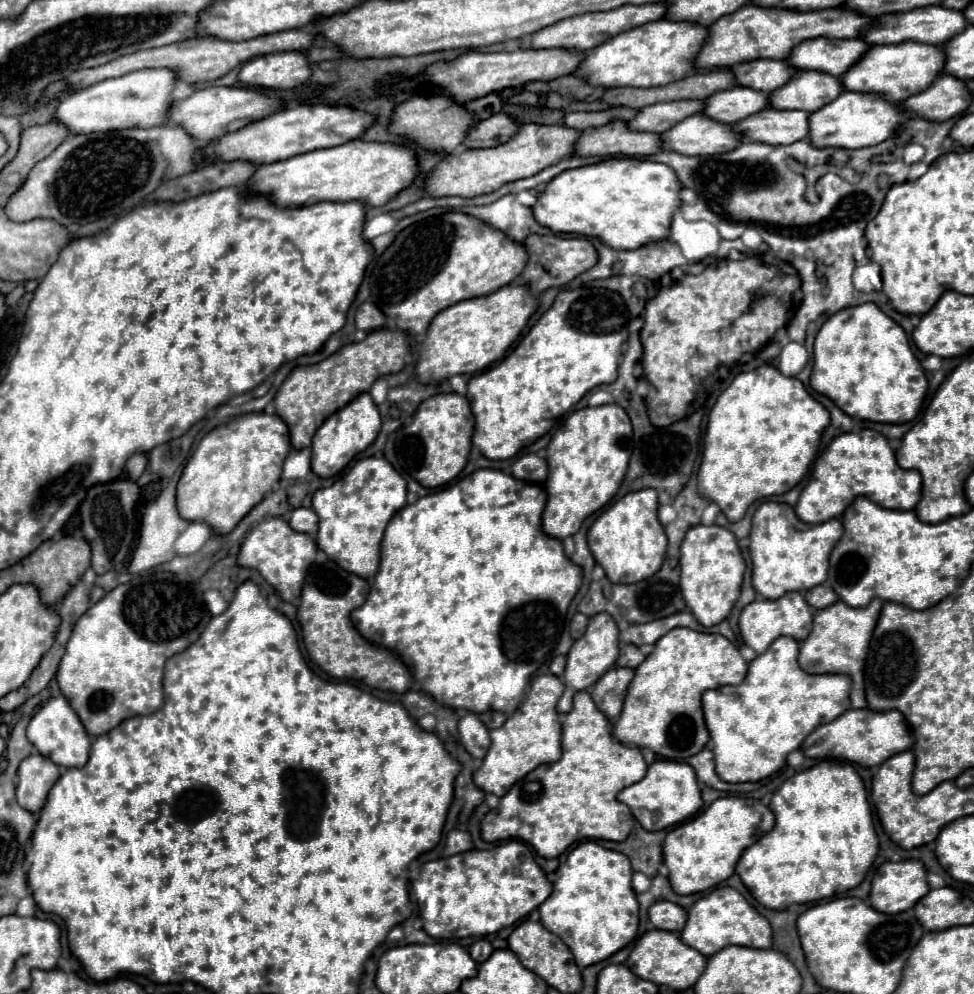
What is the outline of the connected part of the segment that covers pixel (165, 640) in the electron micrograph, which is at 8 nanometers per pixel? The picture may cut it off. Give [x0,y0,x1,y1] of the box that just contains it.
[56,572,210,736]

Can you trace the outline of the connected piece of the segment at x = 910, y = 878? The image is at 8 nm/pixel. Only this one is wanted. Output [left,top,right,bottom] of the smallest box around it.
[870,860,928,914]

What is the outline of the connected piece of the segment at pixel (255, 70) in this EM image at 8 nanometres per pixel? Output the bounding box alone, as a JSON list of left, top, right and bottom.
[238,52,310,90]

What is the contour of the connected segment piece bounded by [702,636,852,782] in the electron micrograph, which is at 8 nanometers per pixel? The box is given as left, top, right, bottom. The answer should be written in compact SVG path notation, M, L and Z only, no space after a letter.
M782 636L772 646L750 662L748 676L738 686L722 686L706 690L702 696L704 718L714 742L716 772L726 782L758 782L786 764L786 756L800 748L804 738L820 724L832 722L850 708L850 684L846 674L808 674L798 666L798 642Z

